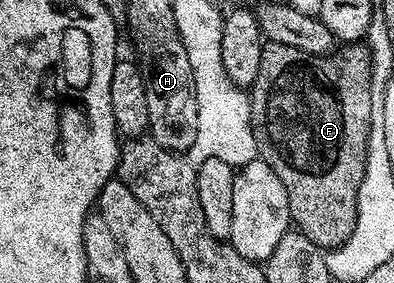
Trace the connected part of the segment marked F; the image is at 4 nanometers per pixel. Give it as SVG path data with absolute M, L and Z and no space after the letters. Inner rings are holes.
M264 43L261 54L261 70L257 70L257 78L251 84L249 95L251 98L251 129L253 138L259 147L258 155L271 167L273 174L281 178L281 186L285 186L285 194L289 194L289 210L291 211L291 223L298 231L305 234L317 245L318 248L330 250L339 248L347 241L349 234L353 232L355 219L357 218L357 202L359 201L359 187L365 174L367 165L367 139L371 133L371 56L363 46L347 46L340 56L328 54L326 56L310 56L308 52L285 46L284 44Z

